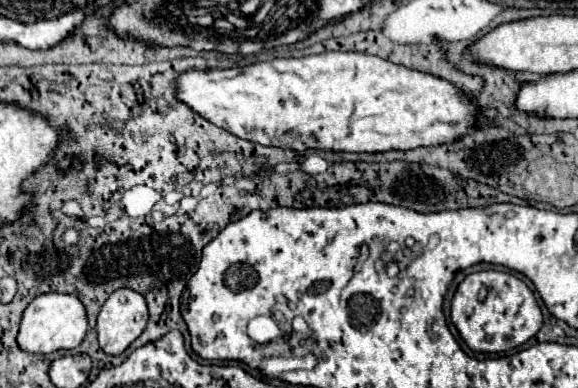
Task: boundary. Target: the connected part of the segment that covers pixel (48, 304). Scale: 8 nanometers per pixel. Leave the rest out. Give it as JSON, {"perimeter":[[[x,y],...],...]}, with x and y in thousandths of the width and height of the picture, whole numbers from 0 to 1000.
{"perimeter":[[[85,753],[85,758],[64,763],[40,804],[29,887],[36,902],[54,912],[88,912],[95,902],[126,902],[140,887],[151,851],[154,851],[151,809],[140,773],[123,758]]]}

